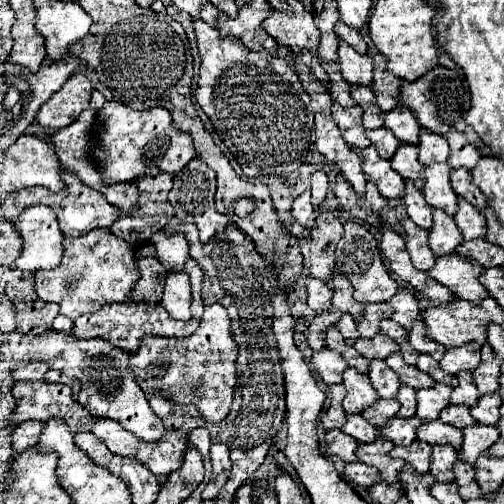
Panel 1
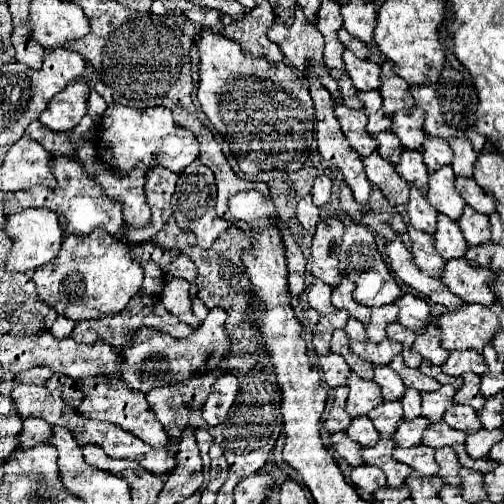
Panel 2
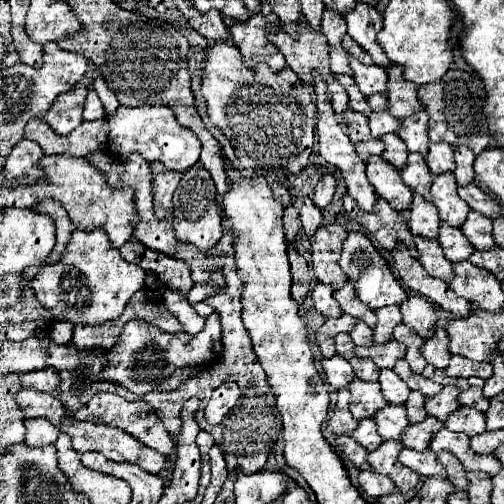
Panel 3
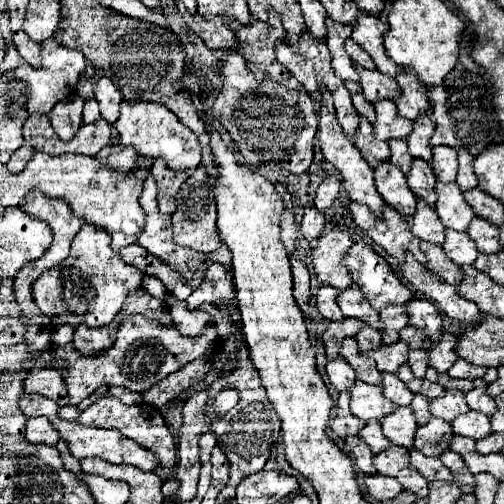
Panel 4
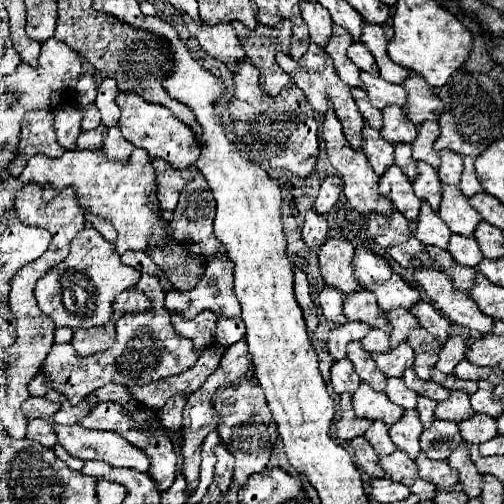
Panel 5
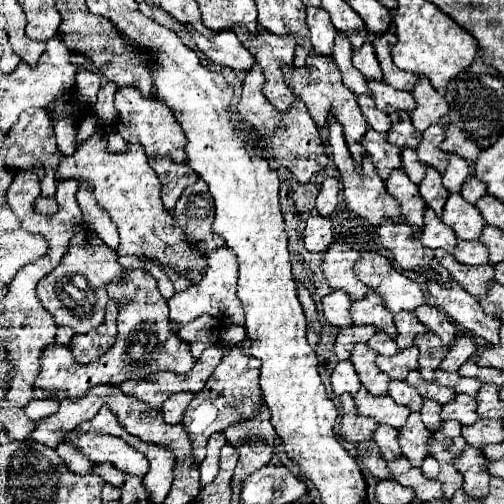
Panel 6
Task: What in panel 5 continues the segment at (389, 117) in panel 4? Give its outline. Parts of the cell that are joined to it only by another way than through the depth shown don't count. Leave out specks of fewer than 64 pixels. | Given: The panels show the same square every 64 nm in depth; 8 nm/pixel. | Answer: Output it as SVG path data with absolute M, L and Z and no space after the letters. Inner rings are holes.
M400 106L384 108L382 116L384 116L384 128L380 128L380 136L384 136L384 140L392 144L398 144L398 142L410 144L416 138L416 126L406 118Z

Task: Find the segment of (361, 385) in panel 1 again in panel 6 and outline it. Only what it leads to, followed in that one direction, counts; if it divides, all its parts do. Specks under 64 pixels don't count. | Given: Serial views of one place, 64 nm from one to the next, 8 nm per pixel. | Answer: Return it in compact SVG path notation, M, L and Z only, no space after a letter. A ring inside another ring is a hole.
M360 388L354 394L354 402L356 402L356 410L362 416L370 416L380 424L388 424L394 428L404 426L410 410L406 406L398 406L390 396L372 396L366 388Z

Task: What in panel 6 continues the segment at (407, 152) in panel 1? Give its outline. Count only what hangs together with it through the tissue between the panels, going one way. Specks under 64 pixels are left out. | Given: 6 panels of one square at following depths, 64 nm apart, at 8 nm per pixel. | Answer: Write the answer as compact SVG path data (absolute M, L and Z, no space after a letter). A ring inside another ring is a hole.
M432 166L426 168L426 176L418 184L418 192L426 200L426 204L440 216L442 208L444 208L444 202L448 198L448 190L442 186L442 178Z

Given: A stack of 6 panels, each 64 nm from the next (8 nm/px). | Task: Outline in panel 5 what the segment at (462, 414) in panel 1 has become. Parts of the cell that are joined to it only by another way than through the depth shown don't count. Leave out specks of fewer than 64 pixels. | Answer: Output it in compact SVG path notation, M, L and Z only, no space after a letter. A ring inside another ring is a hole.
M474 414L468 420L458 422L458 430L464 442L472 442L472 444L482 444L498 434L496 420L490 416L480 416L480 414Z

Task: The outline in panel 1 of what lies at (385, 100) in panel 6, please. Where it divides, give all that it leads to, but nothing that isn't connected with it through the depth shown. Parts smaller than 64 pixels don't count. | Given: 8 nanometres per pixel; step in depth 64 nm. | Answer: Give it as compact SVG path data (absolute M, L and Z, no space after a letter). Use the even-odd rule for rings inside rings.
M344 40L338 44L338 64L340 64L340 74L344 76L346 82L350 84L370 84L372 82L372 70L374 64L370 56L366 54L356 54Z

